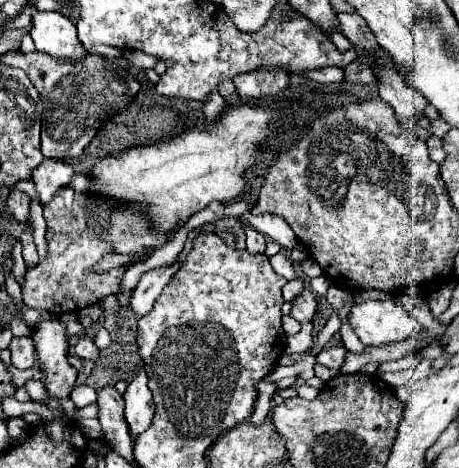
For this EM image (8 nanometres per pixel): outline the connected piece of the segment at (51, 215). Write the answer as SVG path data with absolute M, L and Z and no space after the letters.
M76 174L72 178L72 188L62 188L62 192L58 192L50 204L44 204L44 218L48 224L48 256L46 260L38 262L36 268L28 268L26 272L22 296L28 308L40 308L60 316L92 306L102 298L116 294L118 276L126 272L126 268L116 268L106 274L90 272L90 266L94 266L102 254L144 254L148 248L158 250L164 242L162 236L150 230L138 208L120 206L116 202L90 196L86 192L88 186L90 178L86 174Z

